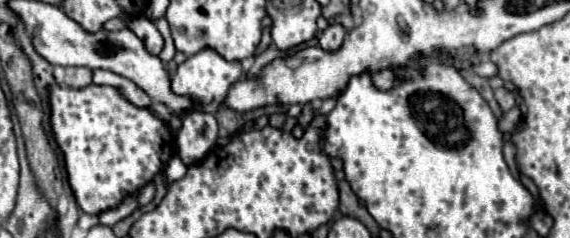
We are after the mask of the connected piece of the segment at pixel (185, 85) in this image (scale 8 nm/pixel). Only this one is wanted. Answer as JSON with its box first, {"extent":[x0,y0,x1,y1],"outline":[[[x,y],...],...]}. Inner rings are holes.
{"extent":[171,49,243,113],"outline":[[[203,49],[201,53],[189,57],[185,63],[179,65],[177,73],[171,79],[171,91],[183,97],[189,97],[193,101],[193,109],[195,111],[203,111],[203,113],[217,113],[227,97],[227,91],[231,89],[231,85],[235,81],[239,81],[243,75],[241,63],[231,63],[225,61],[221,55],[217,55],[211,49]]]}

